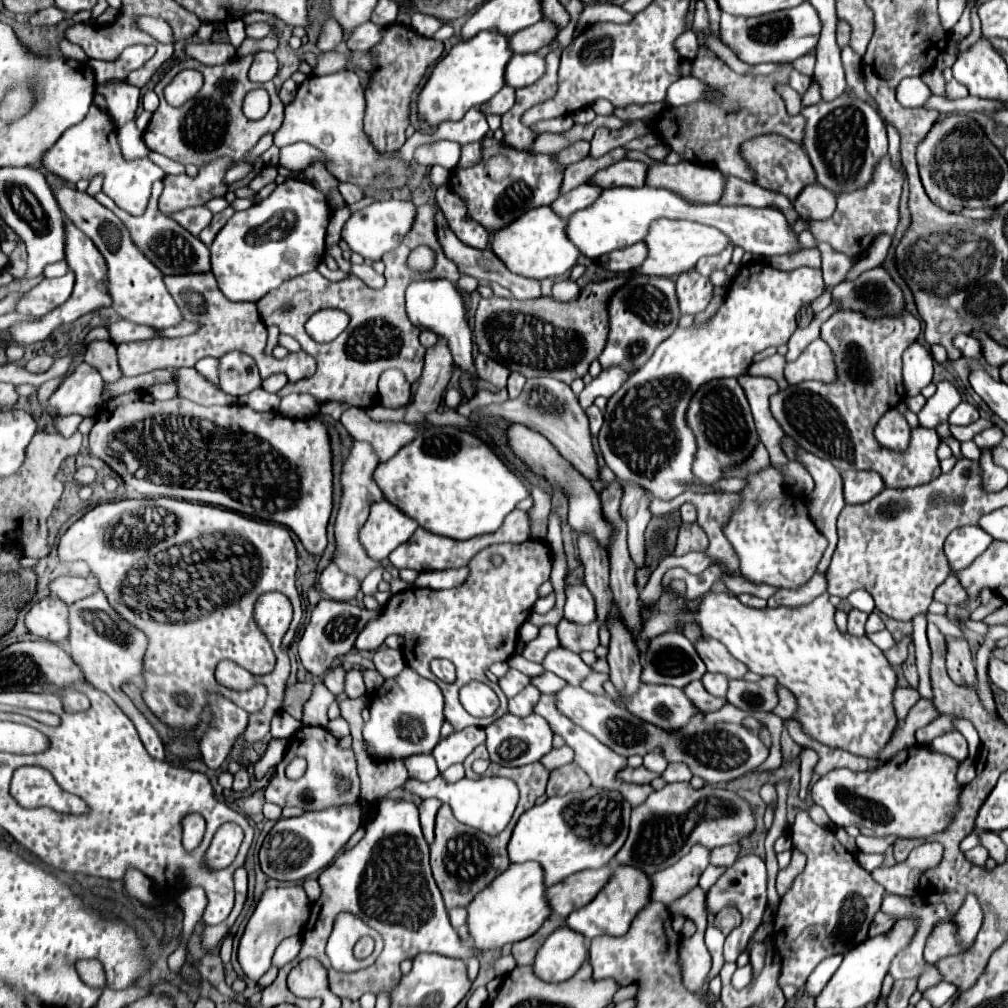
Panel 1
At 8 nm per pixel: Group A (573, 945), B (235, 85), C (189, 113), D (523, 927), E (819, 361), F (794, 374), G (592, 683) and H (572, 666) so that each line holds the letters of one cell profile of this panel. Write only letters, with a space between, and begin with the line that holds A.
A
B C
D
E F
G
H

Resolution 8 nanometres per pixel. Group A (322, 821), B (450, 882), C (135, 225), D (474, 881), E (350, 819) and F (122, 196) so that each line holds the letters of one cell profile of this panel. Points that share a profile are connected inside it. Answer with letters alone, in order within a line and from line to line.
A E
B D
C
F

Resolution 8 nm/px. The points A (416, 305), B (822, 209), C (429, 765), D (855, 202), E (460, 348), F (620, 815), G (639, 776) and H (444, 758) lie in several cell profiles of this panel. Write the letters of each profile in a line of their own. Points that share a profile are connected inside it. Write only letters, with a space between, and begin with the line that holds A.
A E
B
C
D
F
G
H

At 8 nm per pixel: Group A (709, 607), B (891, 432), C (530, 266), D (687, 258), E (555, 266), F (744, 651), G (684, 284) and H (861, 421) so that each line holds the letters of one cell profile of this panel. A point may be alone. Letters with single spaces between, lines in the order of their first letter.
A F
B
C E
D
G
H

